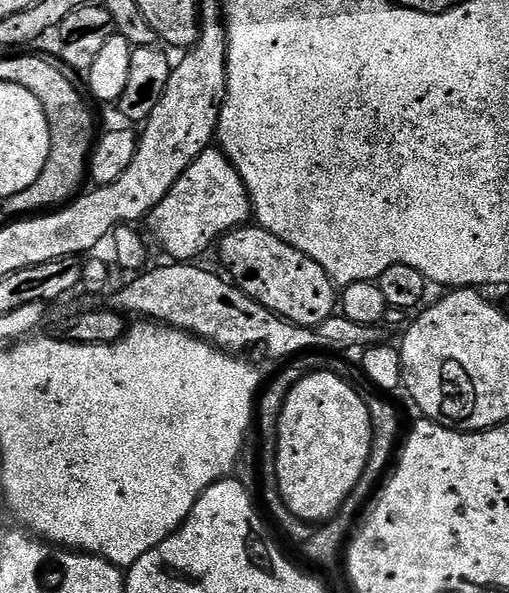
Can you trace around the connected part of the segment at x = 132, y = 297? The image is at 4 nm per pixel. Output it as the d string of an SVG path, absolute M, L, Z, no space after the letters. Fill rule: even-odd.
M172 261L167 265L169 267L153 266L137 274L133 278L136 280L126 284L121 291L113 290L111 310L119 311L125 317L145 315L148 319L157 319L168 327L177 327L177 332L202 339L225 353L244 353L240 351L261 347L272 359L284 359L299 351L352 351L355 347L375 347L381 342L379 326L357 325L336 313L316 327L297 327L263 307L258 300L251 299L227 278L219 279L214 272L196 267L200 265L188 261Z

